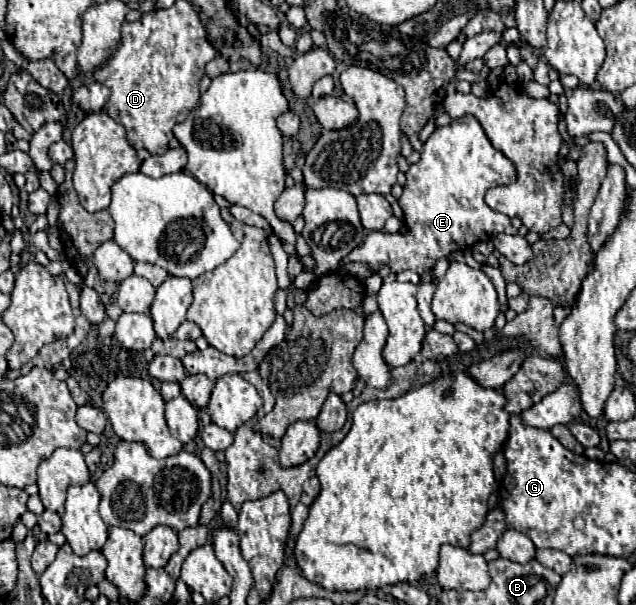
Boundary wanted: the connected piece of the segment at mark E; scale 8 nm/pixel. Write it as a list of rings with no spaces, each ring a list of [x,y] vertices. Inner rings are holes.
[[[463,116],[453,120],[449,126],[437,128],[429,140],[421,148],[421,160],[417,164],[411,164],[407,170],[407,184],[403,188],[403,194],[399,198],[399,204],[403,208],[403,218],[405,226],[409,232],[405,234],[389,234],[382,231],[374,231],[367,234],[361,246],[357,246],[353,252],[347,254],[347,262],[361,262],[367,264],[373,272],[377,272],[381,266],[389,266],[391,272],[401,272],[401,270],[415,270],[421,276],[421,282],[435,282],[435,276],[431,274],[433,266],[449,256],[451,252],[465,250],[473,246],[479,240],[489,240],[501,232],[505,234],[517,234],[517,228],[513,228],[509,216],[499,214],[491,210],[485,204],[485,192],[495,186],[509,184],[515,176],[515,166],[513,162],[503,156],[499,150],[495,150],[485,136],[481,124],[473,116]]]

